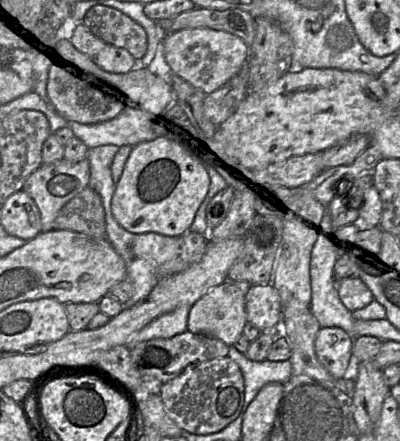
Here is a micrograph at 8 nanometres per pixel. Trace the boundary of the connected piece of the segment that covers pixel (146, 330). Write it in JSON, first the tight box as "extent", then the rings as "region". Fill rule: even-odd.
{"extent":[125,307,191,350],"region":[[[180,307],[163,314],[138,332],[132,334],[125,346],[130,350],[136,344],[155,338],[171,338],[187,331],[188,315],[191,307]]]}

